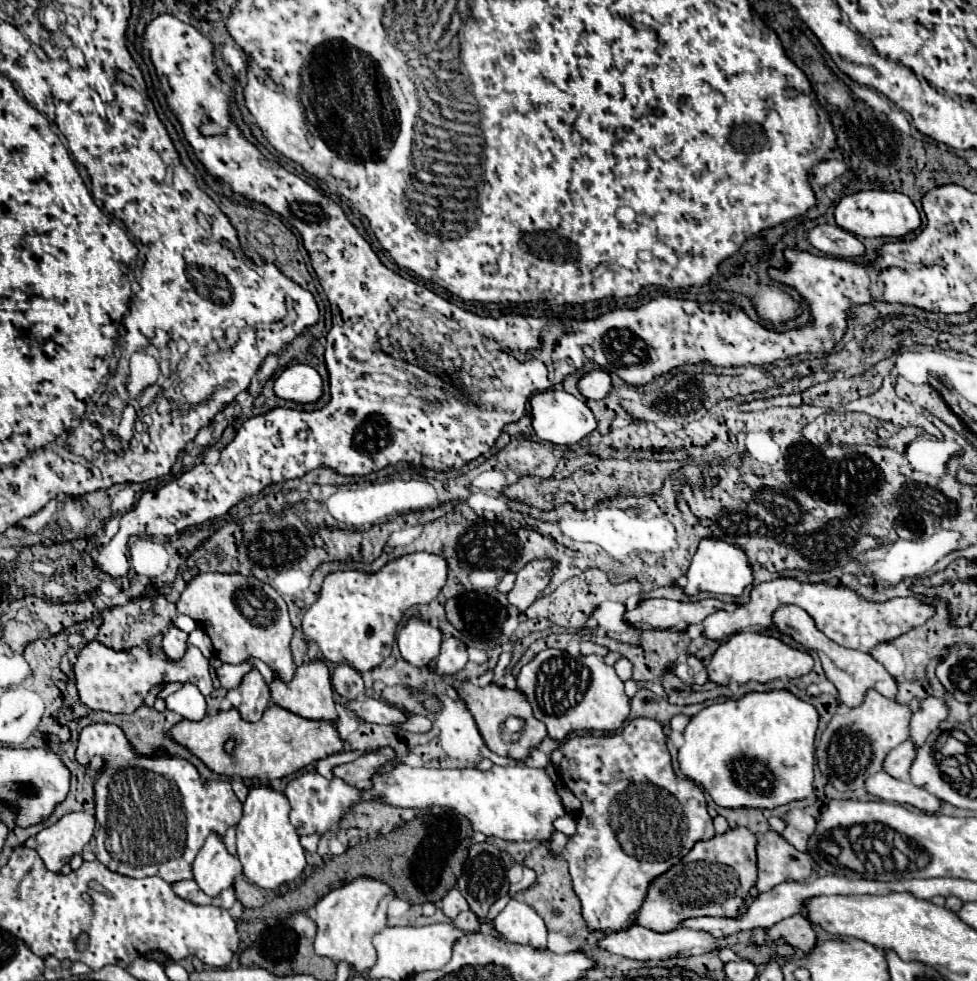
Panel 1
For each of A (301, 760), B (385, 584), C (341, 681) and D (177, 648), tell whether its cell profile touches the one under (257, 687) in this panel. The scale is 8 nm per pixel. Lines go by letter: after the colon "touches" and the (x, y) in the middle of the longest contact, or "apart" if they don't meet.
A: touches (245, 719)
B: apart
C: apart
D: apart

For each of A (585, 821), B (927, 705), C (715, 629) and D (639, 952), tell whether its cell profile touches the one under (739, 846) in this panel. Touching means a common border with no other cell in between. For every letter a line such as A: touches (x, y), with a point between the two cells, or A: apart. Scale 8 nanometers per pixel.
A: touches (672, 867)
B: apart
C: apart
D: touches (654, 929)

